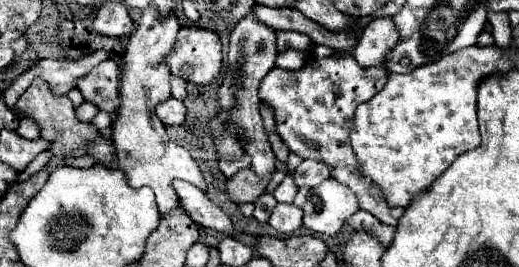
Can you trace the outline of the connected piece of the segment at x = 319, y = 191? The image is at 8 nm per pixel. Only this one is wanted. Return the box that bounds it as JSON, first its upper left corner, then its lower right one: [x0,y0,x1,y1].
[293,179,359,235]

